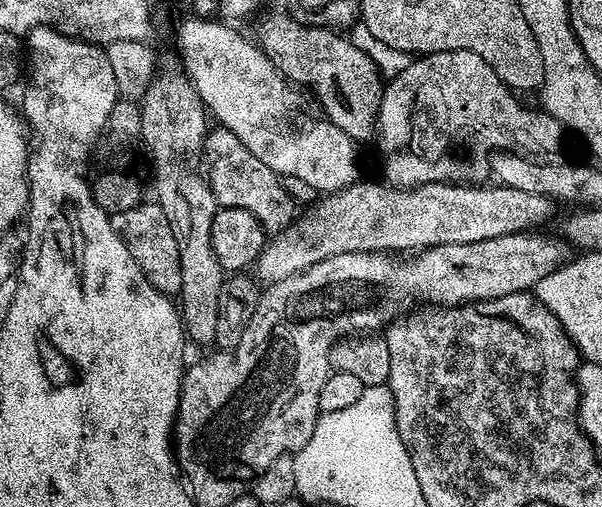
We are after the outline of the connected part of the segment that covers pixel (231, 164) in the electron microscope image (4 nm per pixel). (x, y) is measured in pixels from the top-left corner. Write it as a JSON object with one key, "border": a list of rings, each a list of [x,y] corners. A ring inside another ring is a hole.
{"border":[[[216,126],[204,137],[203,155],[208,155],[206,179],[217,205],[222,208],[250,210],[264,228],[265,233],[275,234],[289,228],[298,215],[297,201],[284,189],[281,177],[266,162],[254,158],[246,146],[230,129]]]}

